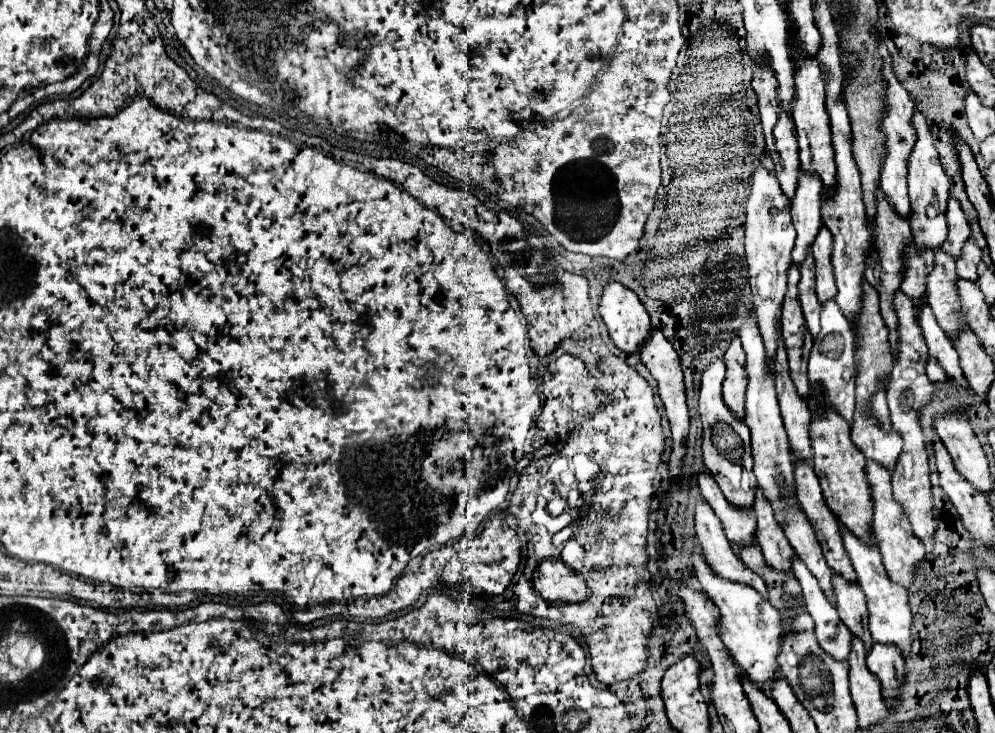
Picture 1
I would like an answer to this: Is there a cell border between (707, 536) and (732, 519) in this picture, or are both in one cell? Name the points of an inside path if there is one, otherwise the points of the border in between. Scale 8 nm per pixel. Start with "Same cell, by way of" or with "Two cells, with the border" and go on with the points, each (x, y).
Two cells, with the border (702, 500), (709, 504), (717, 519), (720, 519), (725, 535), (735, 547)

